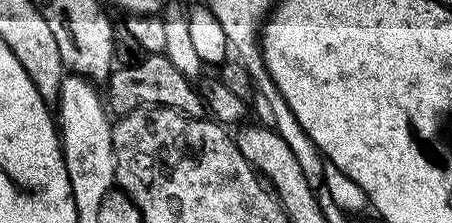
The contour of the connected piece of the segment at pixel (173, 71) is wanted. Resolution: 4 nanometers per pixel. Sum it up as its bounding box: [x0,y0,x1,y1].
[106,54,206,118]

